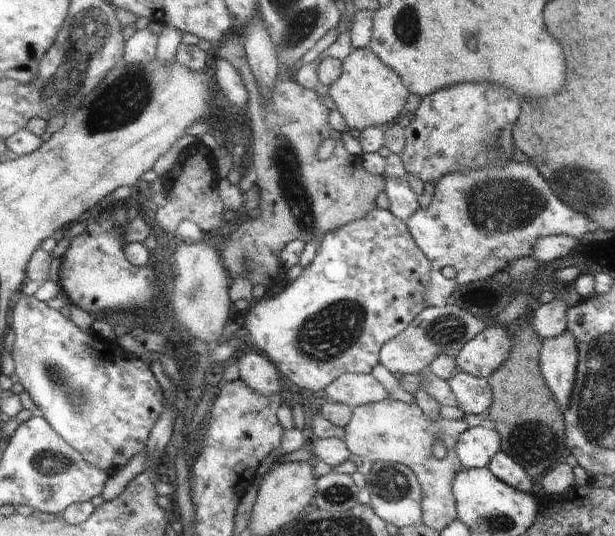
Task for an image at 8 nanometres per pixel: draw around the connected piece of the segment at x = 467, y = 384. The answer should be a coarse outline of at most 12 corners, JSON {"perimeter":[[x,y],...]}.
{"perimeter":[[459,371],[448,382],[458,408],[483,414],[491,406],[487,379]]}

